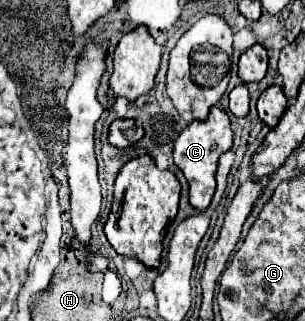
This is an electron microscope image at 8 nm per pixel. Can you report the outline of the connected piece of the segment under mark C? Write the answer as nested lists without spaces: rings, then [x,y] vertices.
[[[212,108],[208,114],[208,120],[204,122],[192,122],[188,128],[184,128],[178,136],[178,140],[174,142],[174,164],[182,170],[182,174],[186,176],[188,184],[190,184],[190,204],[196,210],[206,210],[206,206],[210,204],[212,196],[214,196],[214,188],[216,188],[216,166],[218,166],[218,158],[230,150],[232,146],[232,130],[230,130],[230,120],[228,114],[220,108]]]

